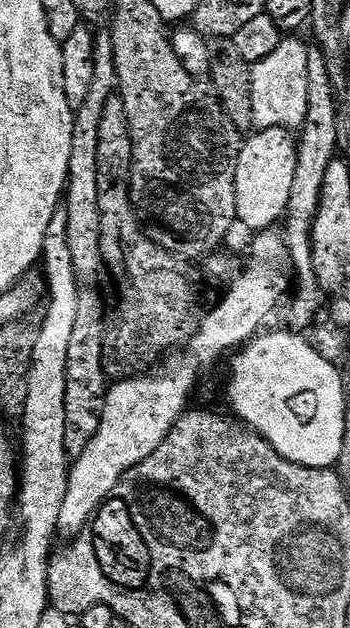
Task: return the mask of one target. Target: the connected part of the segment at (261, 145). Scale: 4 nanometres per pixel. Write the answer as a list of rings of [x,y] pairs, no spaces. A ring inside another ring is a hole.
[[[267,127],[253,134],[242,142],[239,165],[235,165],[235,205],[237,206],[237,223],[240,226],[250,227],[250,232],[256,233],[270,230],[284,220],[285,210],[291,201],[291,185],[295,181],[297,139],[289,136],[292,134],[283,127]]]

